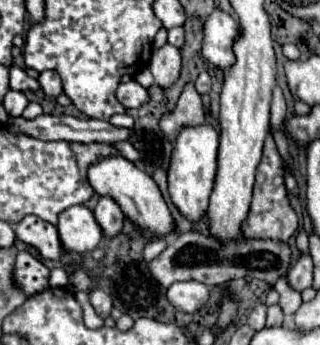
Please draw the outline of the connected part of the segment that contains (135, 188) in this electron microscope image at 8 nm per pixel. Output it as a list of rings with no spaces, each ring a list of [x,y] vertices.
[[[124,157],[100,159],[96,165],[92,165],[88,169],[88,181],[98,195],[110,195],[110,199],[114,199],[122,207],[122,213],[136,227],[142,227],[144,231],[150,231],[150,235],[164,237],[164,235],[176,231],[174,217],[172,217],[158,185],[154,183],[154,179],[148,173],[144,173],[140,167],[136,167],[128,159],[124,159]]]

